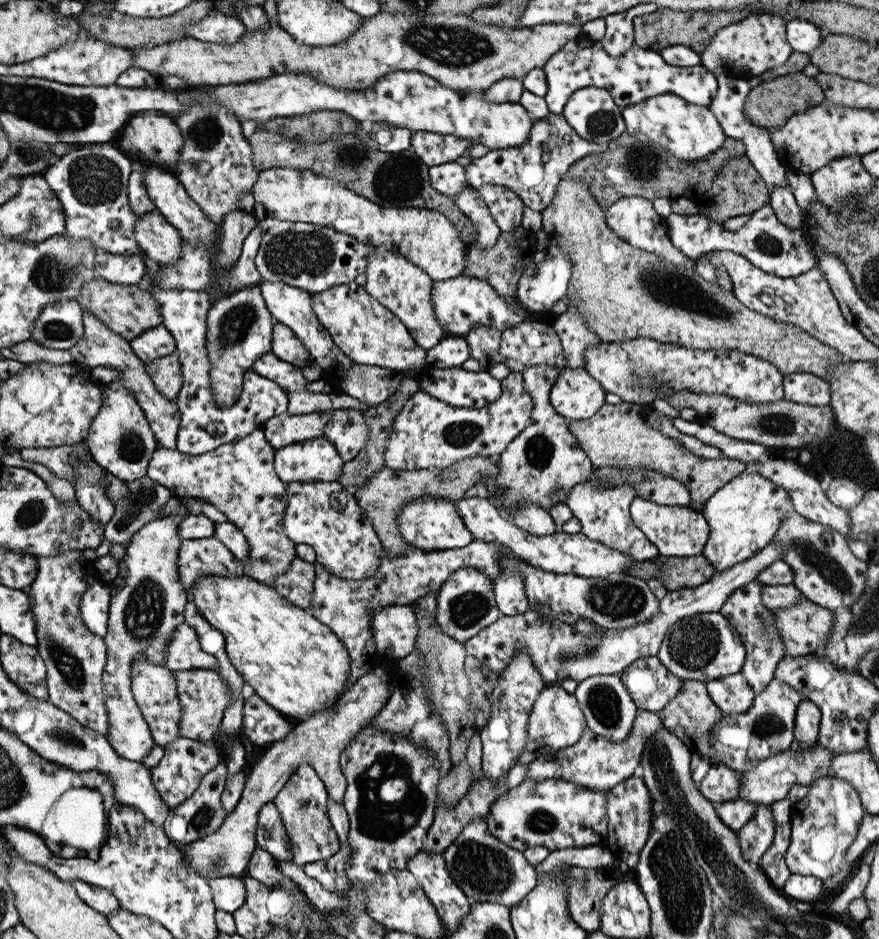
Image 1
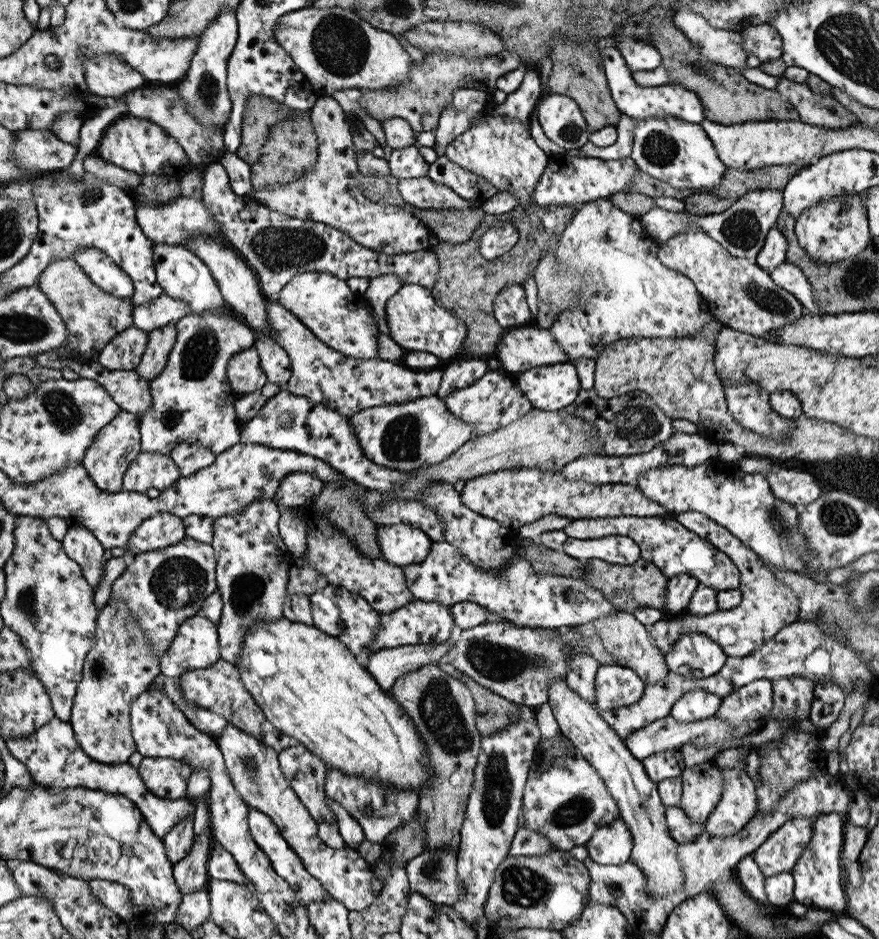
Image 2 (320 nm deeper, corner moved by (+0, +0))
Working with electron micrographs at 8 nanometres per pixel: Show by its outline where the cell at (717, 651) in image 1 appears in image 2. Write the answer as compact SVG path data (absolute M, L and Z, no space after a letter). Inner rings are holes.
M697 631L681 634L664 658L669 670L692 680L719 674L726 660L728 657L723 648L712 638Z

